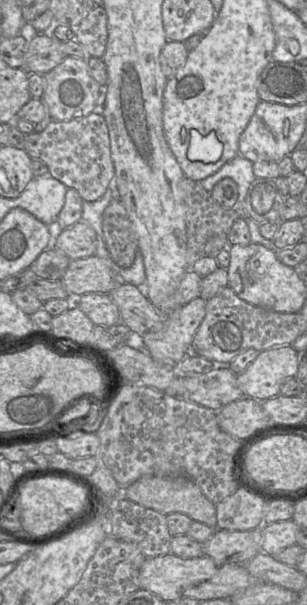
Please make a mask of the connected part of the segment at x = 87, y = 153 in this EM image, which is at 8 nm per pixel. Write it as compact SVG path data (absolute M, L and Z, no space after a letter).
M93 111L68 121L51 119L43 131L25 136L23 150L31 159L43 161L50 176L68 188L75 189L84 201L99 199L115 176L109 131L100 111Z

